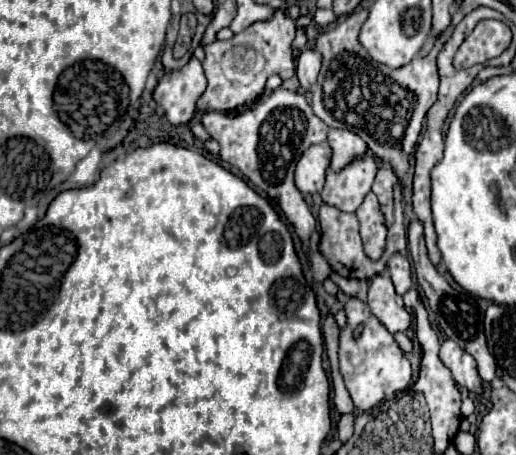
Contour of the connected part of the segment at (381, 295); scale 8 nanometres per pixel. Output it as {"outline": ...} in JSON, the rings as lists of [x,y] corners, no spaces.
{"outline":[[[379,274],[371,280],[367,304],[389,332],[405,332],[411,326],[411,314],[401,306],[389,274]]]}

